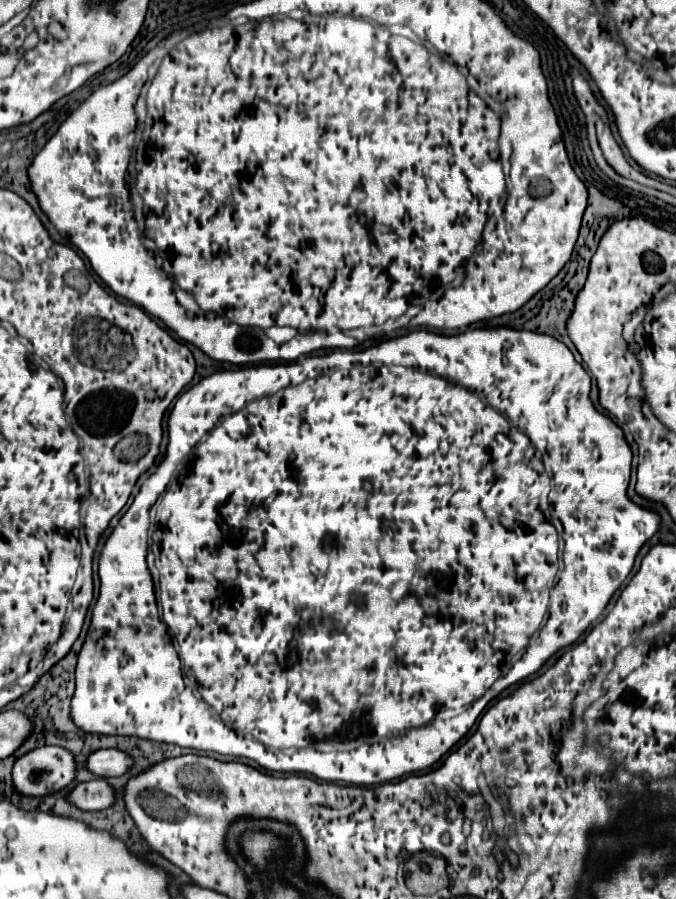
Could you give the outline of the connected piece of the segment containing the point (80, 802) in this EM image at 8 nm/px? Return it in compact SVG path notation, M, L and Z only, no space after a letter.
M96 778L90 782L80 782L70 792L68 800L80 810L104 810L116 802L116 792L104 778Z

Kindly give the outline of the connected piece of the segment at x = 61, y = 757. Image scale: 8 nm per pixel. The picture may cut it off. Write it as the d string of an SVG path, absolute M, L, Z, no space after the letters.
M40 746L18 758L12 768L14 788L28 796L46 796L66 788L76 778L74 754L62 746Z

